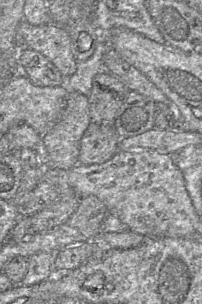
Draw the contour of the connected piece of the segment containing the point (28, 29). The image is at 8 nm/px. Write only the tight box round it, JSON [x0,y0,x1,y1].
[19,19,77,77]

